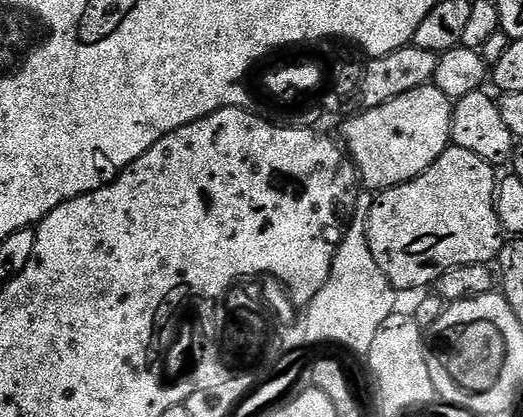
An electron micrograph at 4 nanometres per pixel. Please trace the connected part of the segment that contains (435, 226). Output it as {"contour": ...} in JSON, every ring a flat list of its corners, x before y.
{"contour":[[446,148,424,174,404,182,400,186,383,188,365,213,368,246,372,250,372,258,376,258,376,266,384,270,390,285,395,290,402,288,426,288,435,283,444,270,452,266,465,264,490,264,499,259,504,247,504,233,500,226,500,218,496,214,494,195,498,193,495,165,484,162,480,154,472,154,472,150]]}

